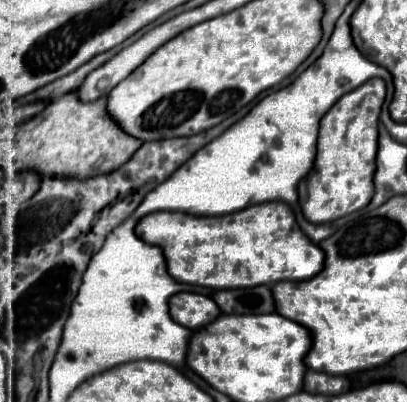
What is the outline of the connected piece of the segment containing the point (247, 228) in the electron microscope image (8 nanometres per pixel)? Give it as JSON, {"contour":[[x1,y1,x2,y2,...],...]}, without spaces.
{"contour":[[271,201,263,205,253,205,251,209,243,209,239,213,223,215,223,217,191,217,183,213,151,213,143,217,135,233,139,239,159,245,167,259,169,275,179,283,209,287,209,289,241,289,241,287,257,287,265,283,279,281,305,281,315,277,319,269,323,269,325,253,319,249,297,225,291,207,283,201]]}

